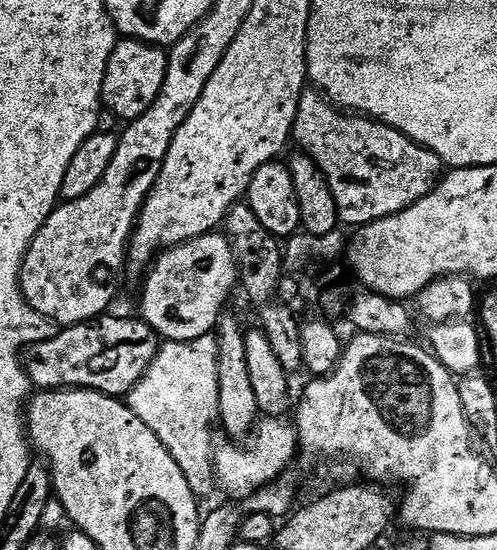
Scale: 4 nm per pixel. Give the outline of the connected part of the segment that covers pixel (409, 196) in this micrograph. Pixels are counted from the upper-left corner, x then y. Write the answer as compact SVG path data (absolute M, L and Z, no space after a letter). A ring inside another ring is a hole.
M314 88L302 91L294 117L292 142L293 145L298 145L295 147L301 153L312 156L312 160L316 160L316 164L324 172L332 188L332 196L336 196L338 221L343 227L361 228L370 222L407 210L434 190L444 170L442 161L428 148L383 122L376 122L373 118L359 116L335 106Z

